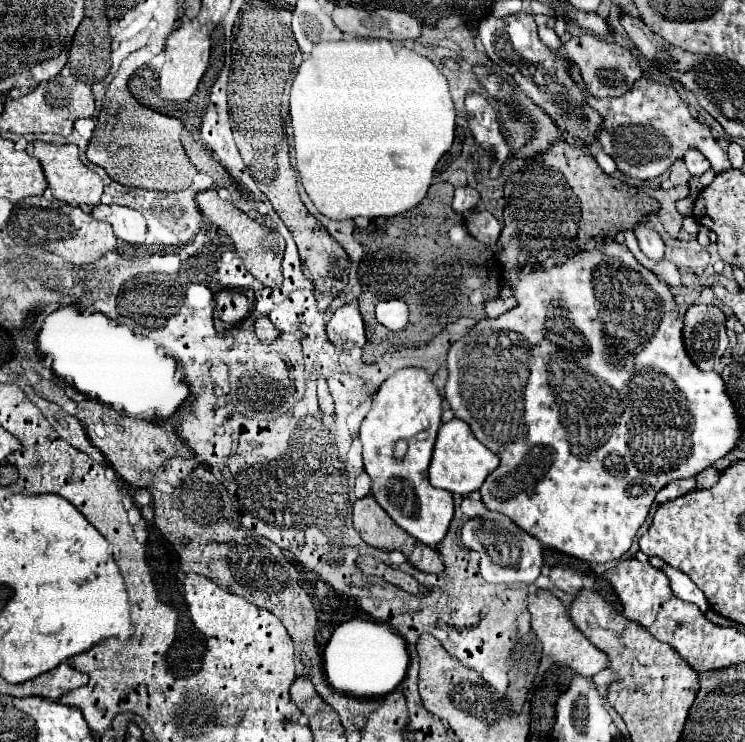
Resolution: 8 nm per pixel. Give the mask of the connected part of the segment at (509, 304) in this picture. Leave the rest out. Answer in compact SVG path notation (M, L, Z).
M496 298L496 300L486 302L486 314L488 314L488 318L498 318L498 316L502 316L504 312L512 310L514 306L516 306L516 298L506 298L506 300Z

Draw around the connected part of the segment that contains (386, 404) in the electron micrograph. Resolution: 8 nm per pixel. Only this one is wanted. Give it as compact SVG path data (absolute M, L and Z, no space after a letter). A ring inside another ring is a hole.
M402 368L400 372L392 374L372 396L370 412L360 426L364 470L372 480L372 496L402 530L430 548L436 548L436 544L446 536L454 516L452 494L434 488L428 482L426 472L440 428L440 404L442 396L424 370ZM398 440L408 442L404 460L394 458L394 444Z

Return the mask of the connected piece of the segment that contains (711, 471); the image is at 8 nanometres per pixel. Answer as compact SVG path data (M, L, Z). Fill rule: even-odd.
M712 466L712 468L706 468L704 472L700 472L700 474L696 476L698 488L712 488L718 478L720 478L720 470L716 470L714 466Z

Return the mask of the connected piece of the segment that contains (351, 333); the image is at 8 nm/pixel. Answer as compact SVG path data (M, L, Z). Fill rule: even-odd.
M340 306L328 320L326 324L326 334L328 340L344 350L352 348L362 348L366 342L366 332L364 332L364 320L358 312L356 306Z

